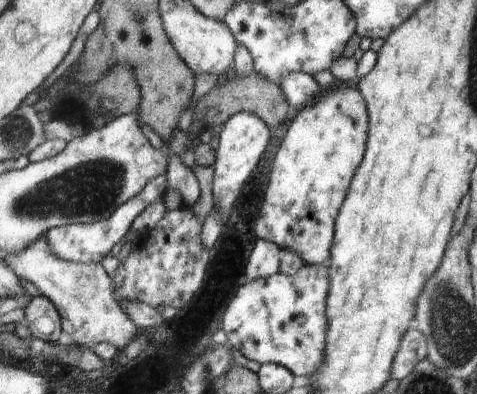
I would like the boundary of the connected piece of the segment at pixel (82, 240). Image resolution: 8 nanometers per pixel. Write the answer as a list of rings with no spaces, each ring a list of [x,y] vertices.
[[[165,173],[148,182],[141,193],[135,198],[124,202],[118,210],[108,219],[97,221],[91,224],[72,224],[61,226],[60,228],[47,231],[45,238],[51,252],[61,260],[76,262],[79,264],[89,264],[90,262],[100,264],[102,258],[110,253],[112,247],[116,245],[128,233],[134,223],[134,219],[140,215],[141,211],[158,197],[163,197],[168,191]]]

